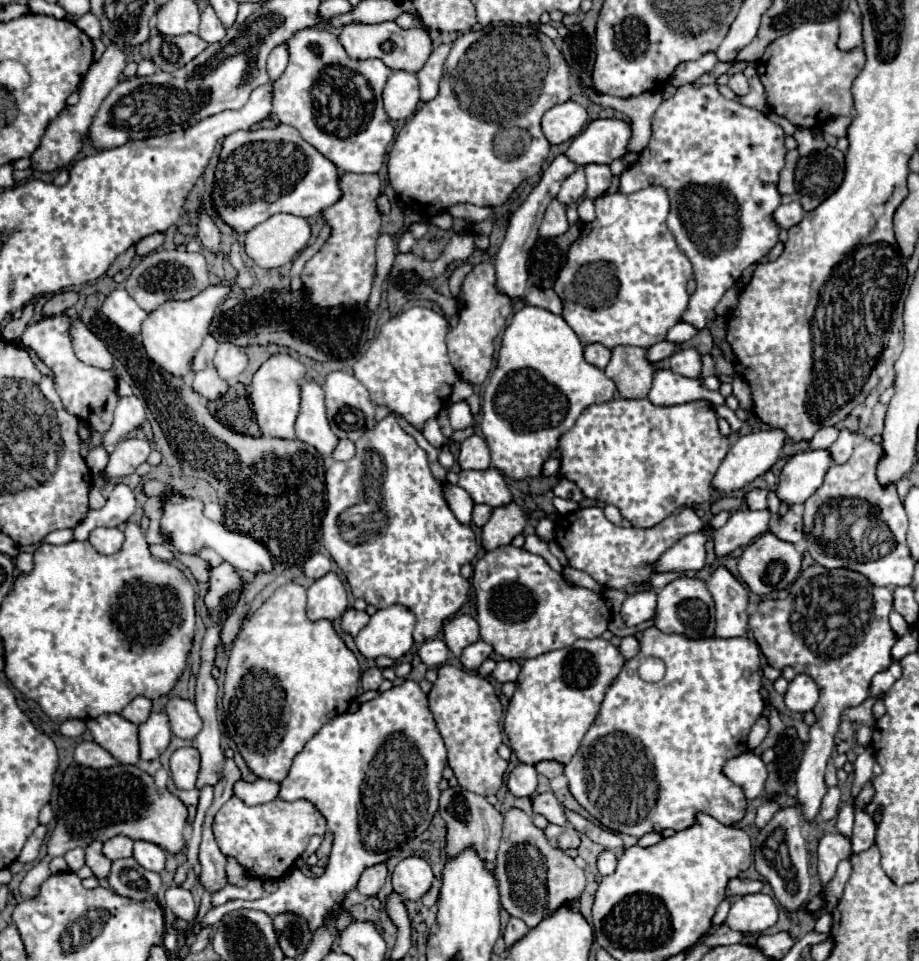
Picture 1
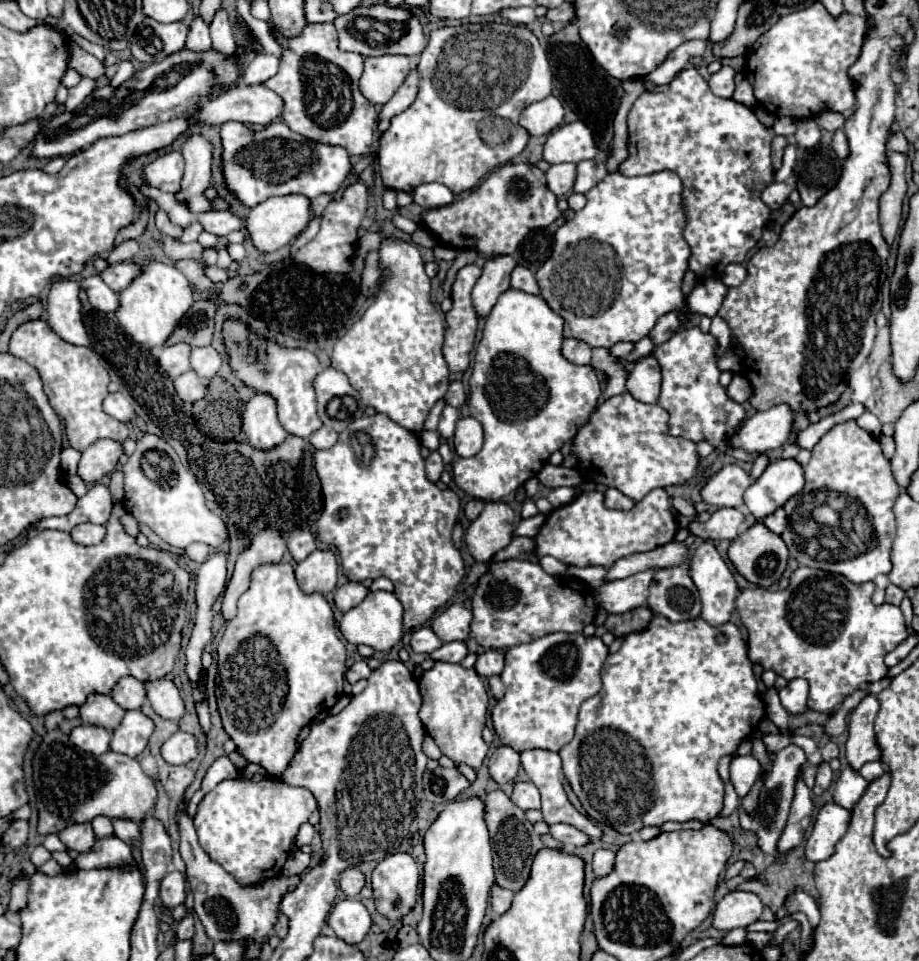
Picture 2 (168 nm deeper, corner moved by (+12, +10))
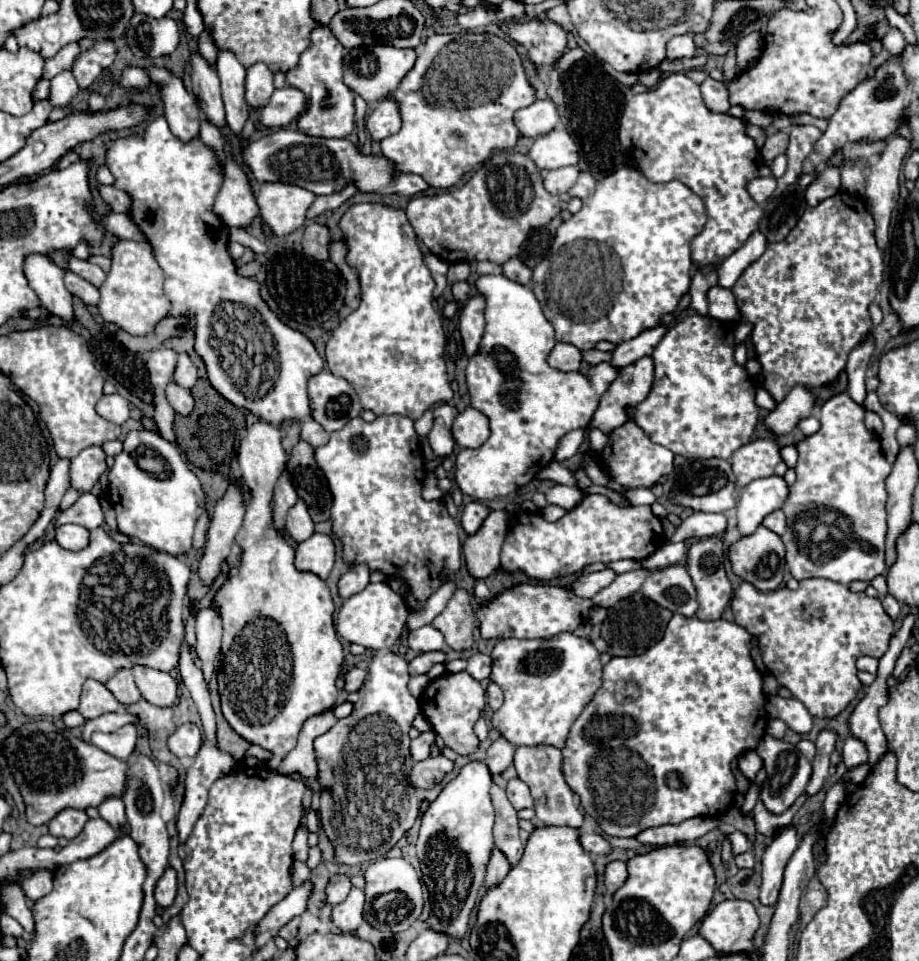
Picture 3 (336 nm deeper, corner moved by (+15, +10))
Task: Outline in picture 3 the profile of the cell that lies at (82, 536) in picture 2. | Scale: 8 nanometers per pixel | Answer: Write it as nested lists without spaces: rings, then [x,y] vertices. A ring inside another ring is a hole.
[[[63,524],[55,530],[55,540],[65,550],[83,550],[89,544],[89,530],[77,524]]]

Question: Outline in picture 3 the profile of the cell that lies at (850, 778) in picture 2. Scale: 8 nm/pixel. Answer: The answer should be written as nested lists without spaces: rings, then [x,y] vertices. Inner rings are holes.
[[[849,736],[849,738],[845,740],[845,746],[843,746],[843,754],[841,754],[841,756],[843,756],[845,766],[851,770],[853,766],[859,766],[859,764],[867,762],[869,752],[867,752],[863,740],[859,740],[859,738],[855,738],[855,736]]]

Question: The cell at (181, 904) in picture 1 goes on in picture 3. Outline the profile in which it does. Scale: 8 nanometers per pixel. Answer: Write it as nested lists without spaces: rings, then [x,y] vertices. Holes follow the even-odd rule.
[[[167,866],[155,886],[155,902],[159,906],[167,908],[173,904],[175,894],[177,894],[177,876],[175,876],[175,870],[171,866]]]

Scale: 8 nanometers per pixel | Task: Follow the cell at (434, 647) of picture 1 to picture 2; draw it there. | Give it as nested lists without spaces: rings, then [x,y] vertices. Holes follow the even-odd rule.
[[[422,626],[422,628],[418,628],[418,630],[412,632],[410,646],[412,646],[412,650],[418,652],[418,654],[430,654],[430,652],[434,652],[436,648],[440,648],[442,642],[440,642],[440,638],[436,638],[436,634],[432,632],[432,628]]]

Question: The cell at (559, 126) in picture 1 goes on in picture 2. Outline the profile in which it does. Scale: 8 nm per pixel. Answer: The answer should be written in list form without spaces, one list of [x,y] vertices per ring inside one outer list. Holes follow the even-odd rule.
[[[548,96],[540,102],[530,104],[520,118],[520,124],[532,134],[532,136],[544,136],[550,134],[554,128],[558,128],[564,120],[564,106],[556,96]]]

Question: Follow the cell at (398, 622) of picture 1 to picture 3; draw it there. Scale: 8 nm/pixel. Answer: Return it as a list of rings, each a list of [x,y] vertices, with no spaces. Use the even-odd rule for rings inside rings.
[[[369,582],[361,592],[343,600],[343,606],[337,616],[337,632],[347,642],[361,644],[369,650],[383,650],[383,648],[395,646],[407,616],[409,616],[409,610],[403,596],[393,592],[385,582],[377,582],[377,584]]]

